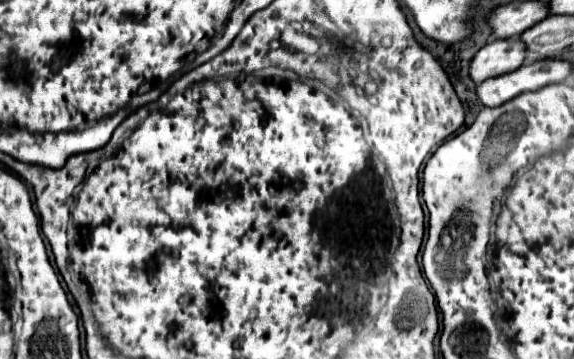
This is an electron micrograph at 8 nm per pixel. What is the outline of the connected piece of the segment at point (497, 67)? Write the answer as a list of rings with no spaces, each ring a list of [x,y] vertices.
[[[520,38],[494,40],[486,44],[472,60],[470,76],[476,84],[506,72],[514,72],[524,64],[526,44]]]

